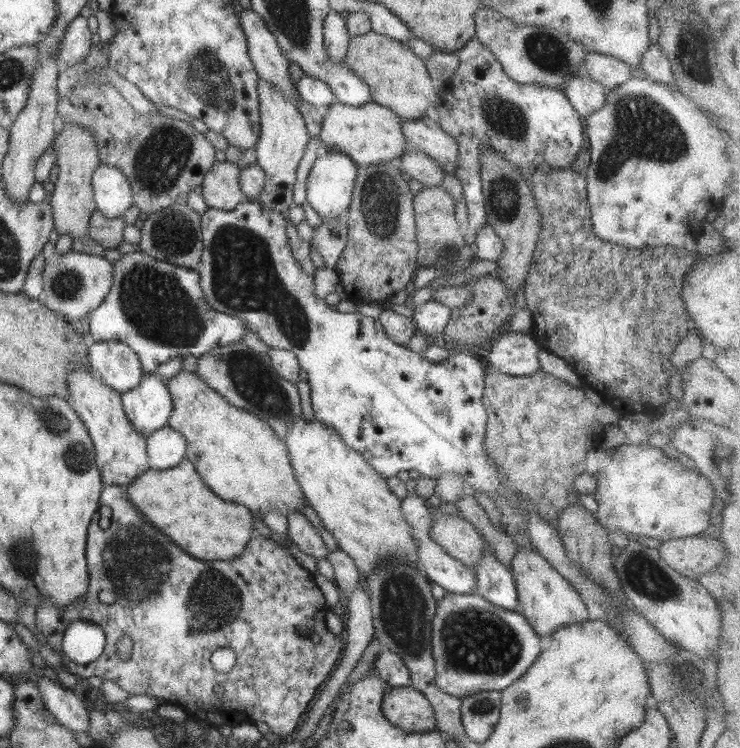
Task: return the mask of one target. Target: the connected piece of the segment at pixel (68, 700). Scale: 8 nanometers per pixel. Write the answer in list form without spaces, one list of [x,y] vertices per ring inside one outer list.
[[[38,678],[35,685],[39,688],[39,694],[41,694],[41,698],[43,698],[45,710],[49,712],[49,714],[52,714],[61,726],[73,732],[85,732],[87,725],[89,725],[89,712],[87,712],[85,702],[73,695],[71,689],[67,689],[61,684],[57,685],[57,683],[47,680],[47,678]]]

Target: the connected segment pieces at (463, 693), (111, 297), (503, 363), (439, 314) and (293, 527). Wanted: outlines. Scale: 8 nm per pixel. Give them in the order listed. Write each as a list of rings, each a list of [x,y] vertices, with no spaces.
[[[446,592],[431,618],[434,683],[445,694],[462,699],[479,691],[500,691],[517,680],[539,656],[539,638],[521,614],[503,610],[473,593]]]
[[[141,251],[124,253],[121,259],[111,263],[111,287],[103,302],[95,310],[86,314],[89,333],[93,342],[121,342],[137,355],[143,373],[155,374],[158,364],[175,358],[186,357],[188,354],[199,358],[201,354],[225,346],[229,343],[242,341],[245,322],[235,316],[218,313],[205,302],[199,284],[199,274],[195,269],[173,266],[167,262],[151,258]]]
[[[503,331],[491,345],[487,362],[503,374],[533,375],[539,371],[540,347],[530,334]]]
[[[433,299],[416,305],[411,316],[415,330],[423,336],[437,336],[444,332],[445,325],[450,317],[450,308],[441,305]]]
[[[294,513],[287,516],[286,522],[288,523],[288,536],[301,553],[315,560],[326,558],[328,552],[318,530],[311,526],[305,516]]]

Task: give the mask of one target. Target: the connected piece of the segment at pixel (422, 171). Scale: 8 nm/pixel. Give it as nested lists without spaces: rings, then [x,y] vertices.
[[[405,150],[400,157],[400,172],[405,172],[423,187],[441,187],[443,171],[425,154]]]

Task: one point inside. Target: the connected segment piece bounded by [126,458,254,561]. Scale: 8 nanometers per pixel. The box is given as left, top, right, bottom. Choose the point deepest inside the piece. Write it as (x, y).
(175, 500)

